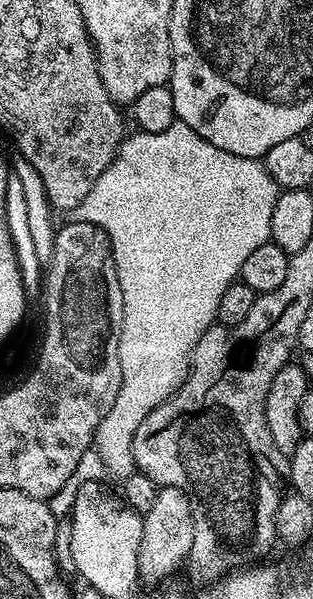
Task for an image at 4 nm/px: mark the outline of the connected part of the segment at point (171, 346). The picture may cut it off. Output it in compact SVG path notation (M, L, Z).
M175 122L168 126L168 130L160 130L160 134L148 134L147 132L131 131L118 147L118 152L114 160L96 178L96 186L88 190L88 198L80 202L78 208L73 209L72 216L75 220L83 220L92 226L100 226L106 232L110 239L110 253L114 256L114 265L116 274L120 282L120 294L124 298L124 314L122 315L122 325L120 326L120 342L118 343L118 353L120 354L120 394L116 394L116 403L112 410L104 414L104 422L96 426L94 435L93 451L98 451L98 456L102 459L102 464L115 476L118 482L127 480L134 471L134 459L132 458L132 438L136 430L140 430L140 422L152 414L156 406L164 403L169 396L177 392L180 385L186 381L186 376L190 373L190 362L194 355L194 348L200 342L200 338L209 330L218 319L218 307L220 306L220 297L224 295L224 290L239 279L244 261L257 250L259 246L264 246L270 240L270 231L272 230L272 209L276 206L276 198L280 191L278 183L270 177L265 163L261 159L240 158L240 154L228 154L228 150L220 150L220 146L212 146L192 126L181 122Z

